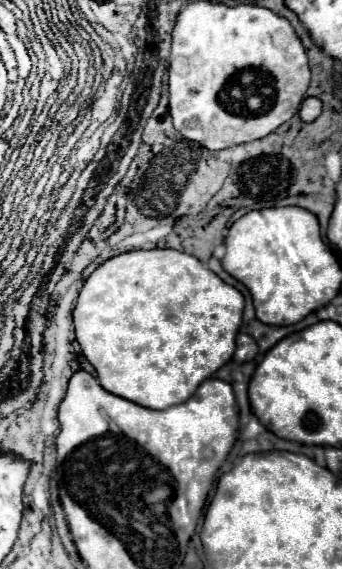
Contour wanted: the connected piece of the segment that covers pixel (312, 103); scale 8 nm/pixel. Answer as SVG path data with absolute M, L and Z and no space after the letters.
M306 97L300 105L300 119L302 121L314 121L322 113L322 101L316 97Z

